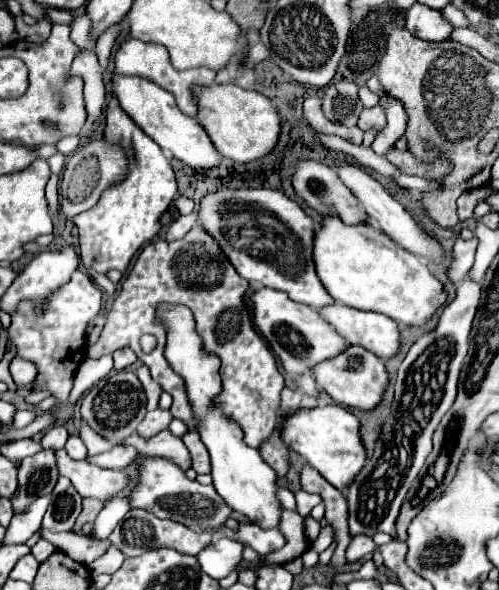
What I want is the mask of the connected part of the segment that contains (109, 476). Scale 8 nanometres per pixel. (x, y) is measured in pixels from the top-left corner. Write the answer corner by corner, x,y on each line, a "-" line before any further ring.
65,450
57,452
57,466
59,466
59,474
67,476
83,498
95,498
103,504
123,494
129,484
125,472
99,468
95,464
89,464
87,460
75,462
67,456

